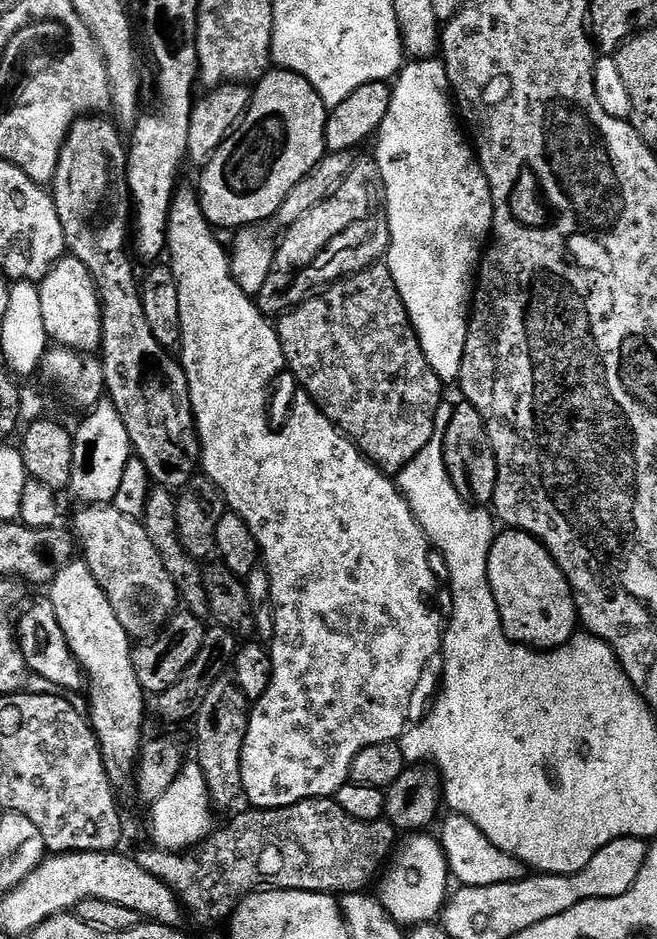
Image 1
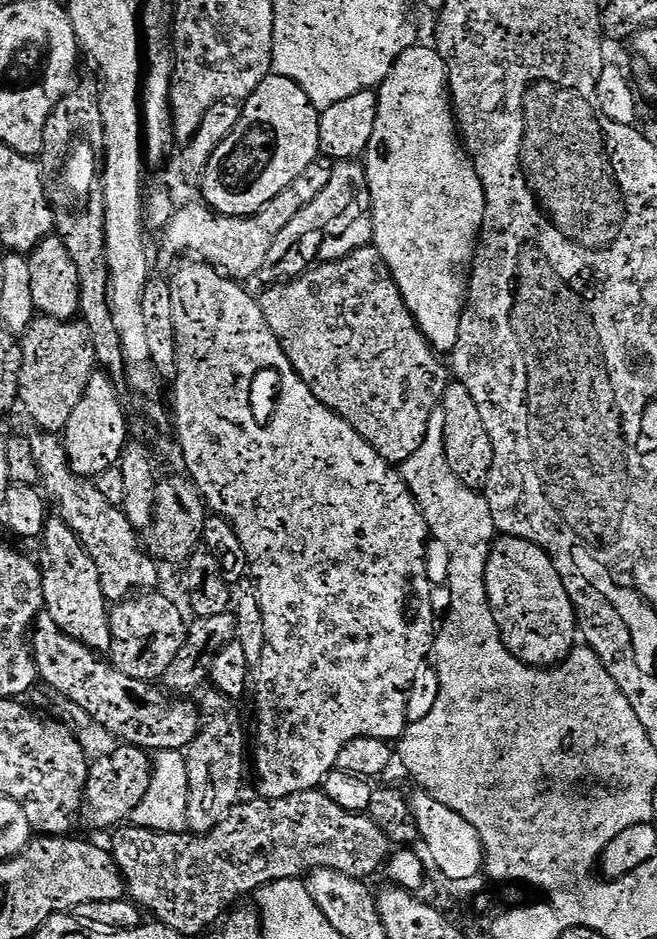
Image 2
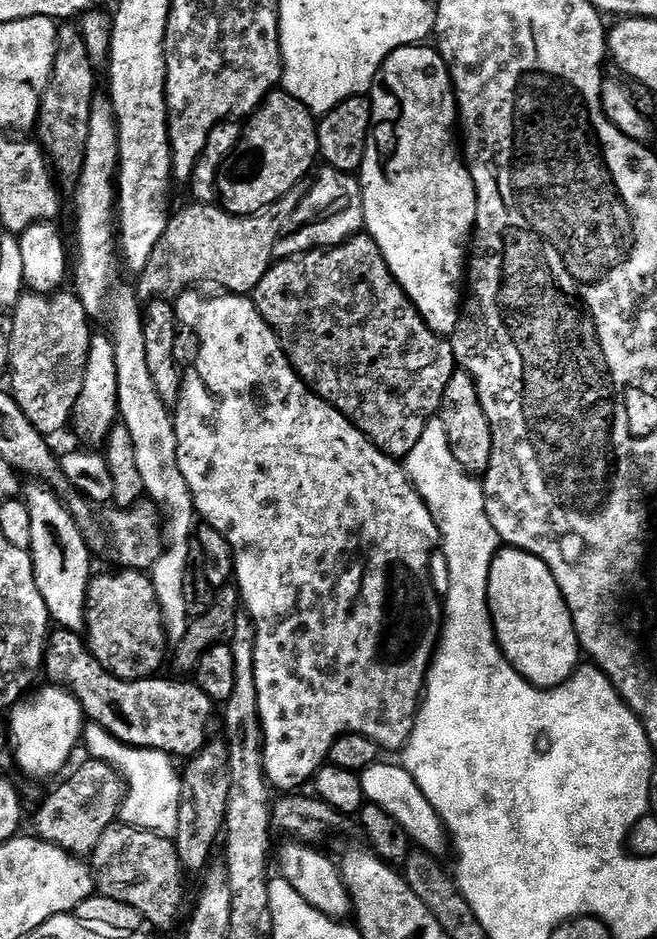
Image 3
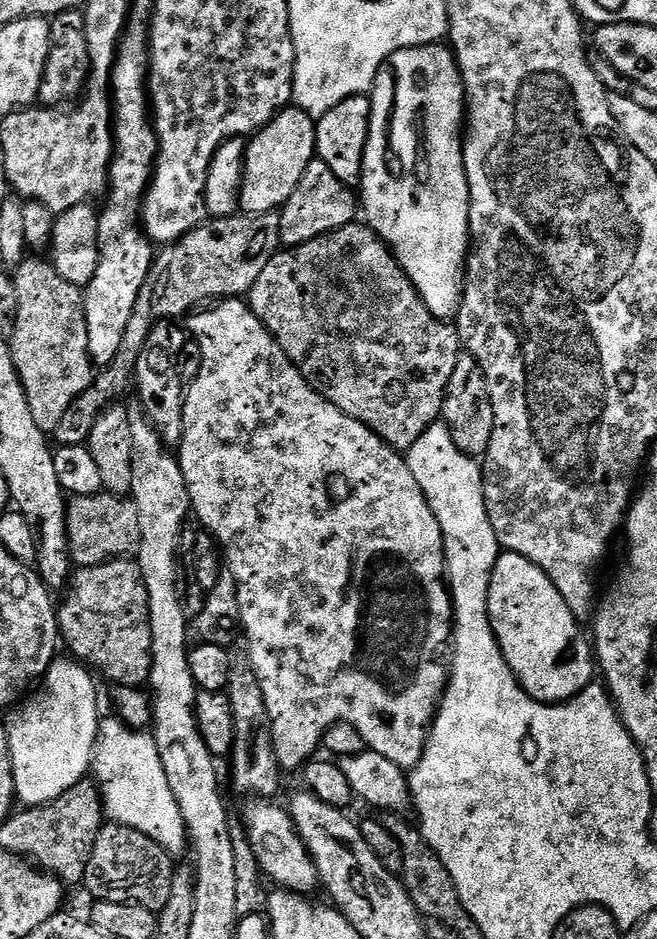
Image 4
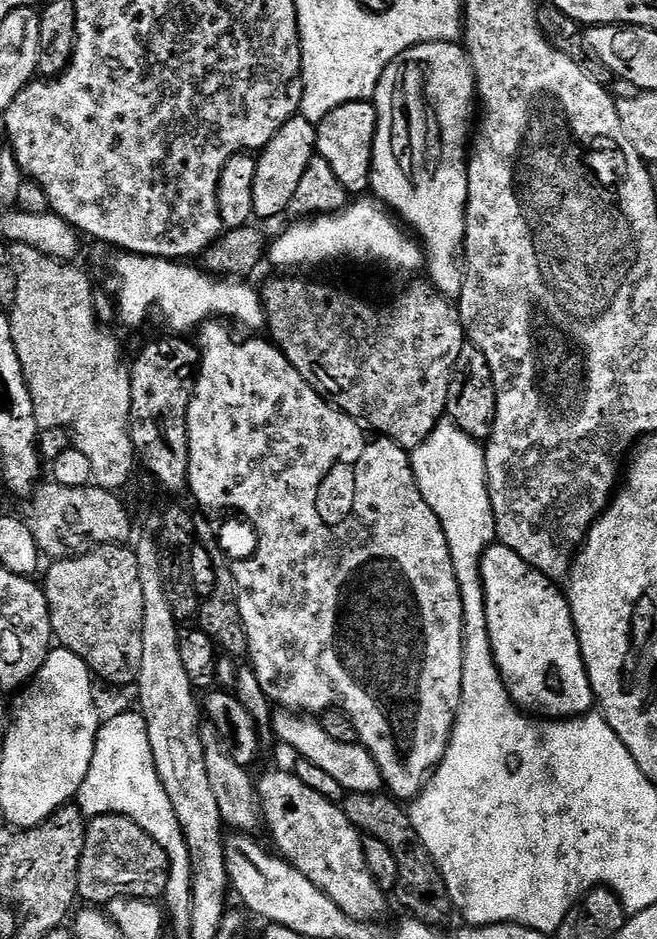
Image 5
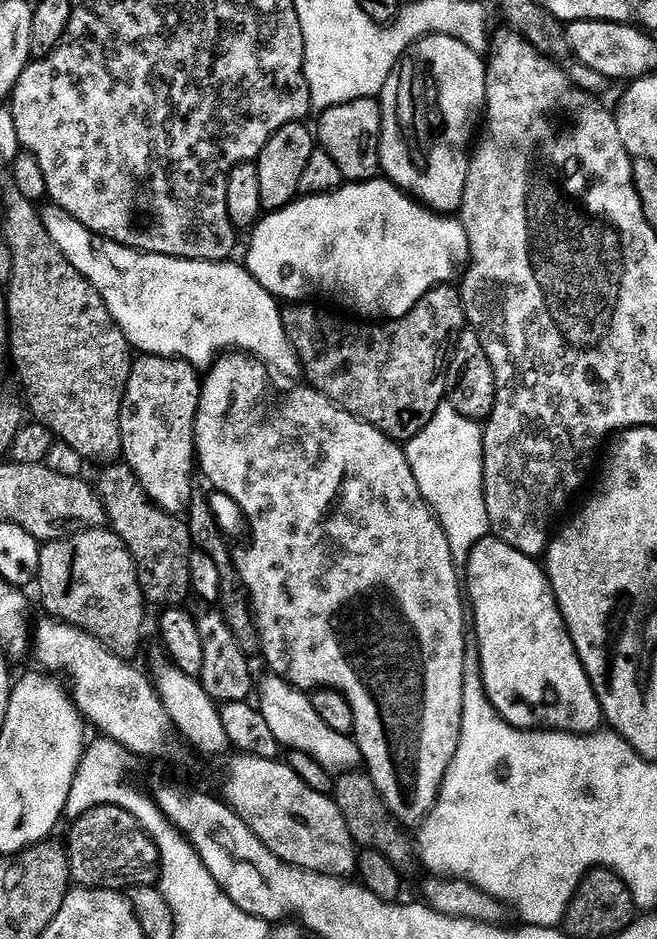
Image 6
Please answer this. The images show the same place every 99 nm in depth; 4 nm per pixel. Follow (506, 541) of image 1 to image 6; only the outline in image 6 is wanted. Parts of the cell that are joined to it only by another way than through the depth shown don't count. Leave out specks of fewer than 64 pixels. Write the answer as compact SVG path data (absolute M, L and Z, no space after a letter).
M491 534L485 537L484 540L478 542L468 556L468 567L466 569L466 600L470 605L471 627L472 624L476 627L476 636L474 632L474 646L480 651L480 673L482 674L484 689L490 698L490 702L494 706L494 710L498 710L500 717L515 728L523 728L525 730L551 730L553 732L575 732L577 734L587 734L597 731L602 724L602 713L598 698L594 694L594 686L590 682L590 678L586 674L586 670L578 658L578 650L570 638L568 627L562 618L558 602L554 598L554 590L548 581L547 571L545 571L541 565L539 568L536 564L539 563L537 563L533 557L522 554L518 550L514 550L514 546L506 546L506 542L502 542L497 536Z

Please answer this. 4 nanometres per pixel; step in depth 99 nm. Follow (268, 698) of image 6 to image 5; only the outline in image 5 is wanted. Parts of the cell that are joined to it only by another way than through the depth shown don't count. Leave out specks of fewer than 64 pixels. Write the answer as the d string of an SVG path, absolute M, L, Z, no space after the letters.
M280 710L272 717L272 731L275 739L280 740L288 748L293 748L295 754L301 760L314 762L314 766L326 770L337 780L338 786L344 788L345 793L361 792L370 794L371 792L380 792L384 788L384 779L382 770L378 770L378 762L366 751L363 744L347 744L346 742L337 742L322 730L319 719L316 718L297 718L287 711Z

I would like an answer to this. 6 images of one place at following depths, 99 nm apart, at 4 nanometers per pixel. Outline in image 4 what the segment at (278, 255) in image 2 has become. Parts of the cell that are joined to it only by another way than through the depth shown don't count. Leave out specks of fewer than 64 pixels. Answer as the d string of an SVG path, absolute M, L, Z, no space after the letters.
M317 158L310 162L310 166L306 166L306 174L302 174L294 194L290 194L279 213L281 245L285 249L299 248L301 244L310 242L322 234L330 234L353 223L358 216L358 196L331 172L326 162Z

